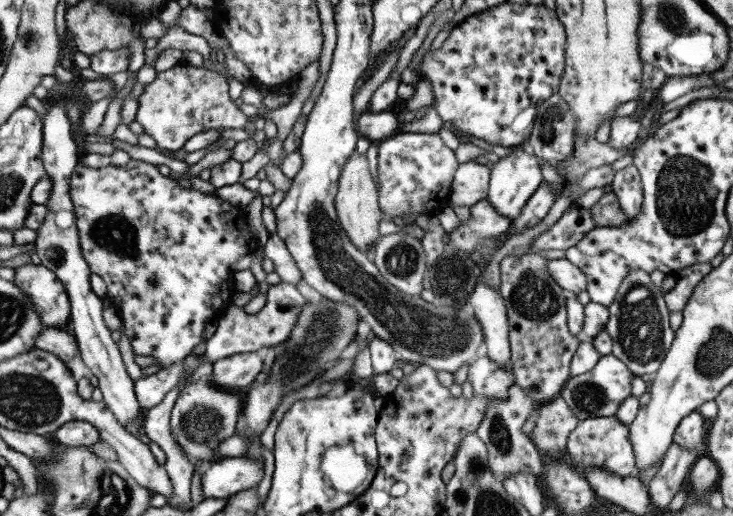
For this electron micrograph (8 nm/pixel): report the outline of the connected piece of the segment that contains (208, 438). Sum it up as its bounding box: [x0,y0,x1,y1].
[170,379,243,460]

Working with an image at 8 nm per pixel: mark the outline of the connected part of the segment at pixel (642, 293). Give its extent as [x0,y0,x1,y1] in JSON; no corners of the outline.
[604,270,674,375]

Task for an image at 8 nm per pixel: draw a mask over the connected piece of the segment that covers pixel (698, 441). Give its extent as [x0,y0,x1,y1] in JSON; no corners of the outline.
[672,411,705,456]

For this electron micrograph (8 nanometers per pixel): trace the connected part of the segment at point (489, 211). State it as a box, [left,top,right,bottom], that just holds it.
[447,199,511,253]

